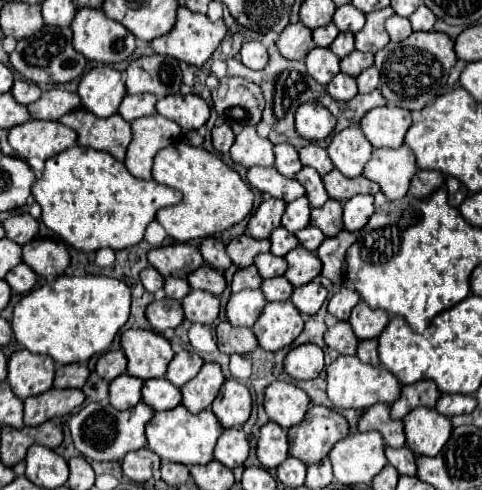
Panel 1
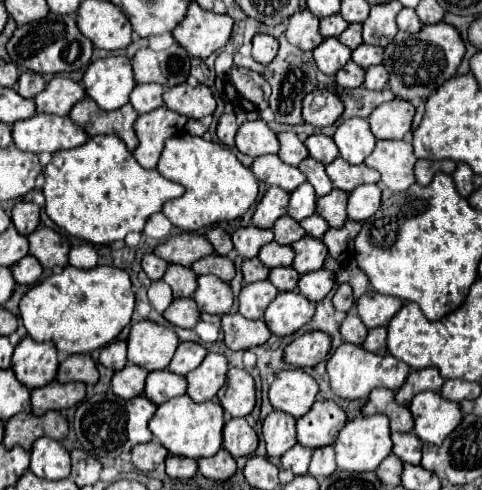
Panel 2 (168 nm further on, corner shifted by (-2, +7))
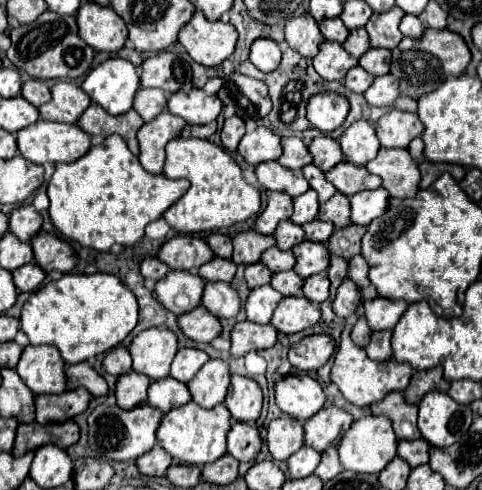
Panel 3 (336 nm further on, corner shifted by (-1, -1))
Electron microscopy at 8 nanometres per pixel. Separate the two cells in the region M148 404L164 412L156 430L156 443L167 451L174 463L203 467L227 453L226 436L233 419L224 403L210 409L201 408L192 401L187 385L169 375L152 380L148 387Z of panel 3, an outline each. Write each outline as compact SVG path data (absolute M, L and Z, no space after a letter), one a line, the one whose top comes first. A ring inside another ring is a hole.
M170 375L152 380L148 387L148 404L160 412L169 412L172 408L179 408L190 401L192 399L187 385Z
M190 401L184 406L172 408L164 413L156 430L156 443L167 451L174 463L203 467L219 460L227 453L226 436L231 429L232 421L231 413L224 403L205 409Z

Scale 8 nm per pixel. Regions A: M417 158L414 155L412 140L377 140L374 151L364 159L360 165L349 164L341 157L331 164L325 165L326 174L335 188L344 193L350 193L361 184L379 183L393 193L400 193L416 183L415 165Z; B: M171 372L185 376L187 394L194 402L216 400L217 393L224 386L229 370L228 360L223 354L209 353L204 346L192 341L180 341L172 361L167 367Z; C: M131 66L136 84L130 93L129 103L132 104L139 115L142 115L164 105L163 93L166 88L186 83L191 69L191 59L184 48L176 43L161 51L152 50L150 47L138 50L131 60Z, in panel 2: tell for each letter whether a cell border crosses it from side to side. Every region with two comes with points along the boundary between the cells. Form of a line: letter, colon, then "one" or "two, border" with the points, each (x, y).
A: two, border (363, 164), (365, 163), (379, 174), (380, 183)
B: two, border (209, 353), (197, 366), (185, 376)
C: two, border (136, 83), (155, 82), (165, 88)

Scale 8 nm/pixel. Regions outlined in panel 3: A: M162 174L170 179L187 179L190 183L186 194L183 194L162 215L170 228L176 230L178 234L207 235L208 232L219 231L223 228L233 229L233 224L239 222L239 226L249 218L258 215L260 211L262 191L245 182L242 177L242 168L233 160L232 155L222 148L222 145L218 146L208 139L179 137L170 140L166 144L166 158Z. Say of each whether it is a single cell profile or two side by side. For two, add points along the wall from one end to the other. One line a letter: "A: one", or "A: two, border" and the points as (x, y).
A: one

